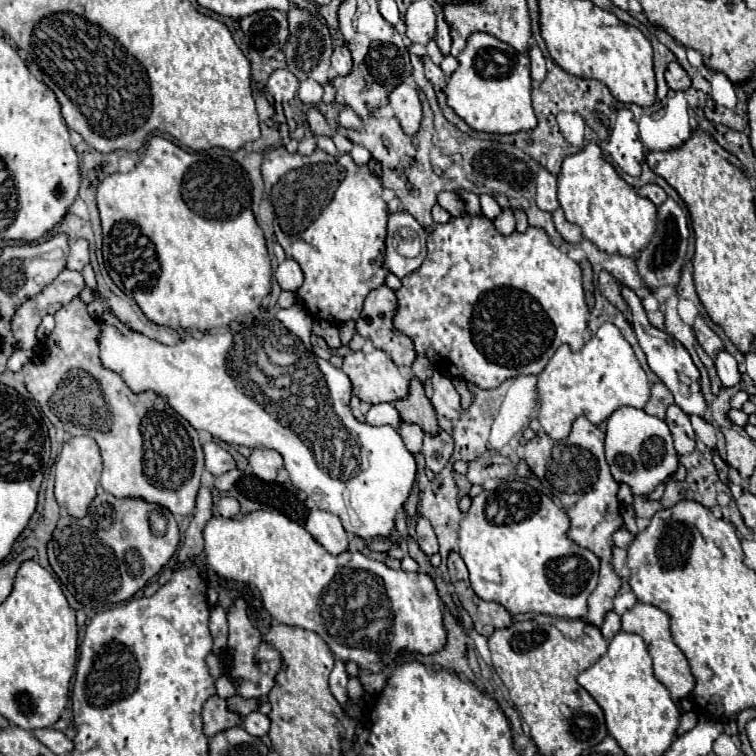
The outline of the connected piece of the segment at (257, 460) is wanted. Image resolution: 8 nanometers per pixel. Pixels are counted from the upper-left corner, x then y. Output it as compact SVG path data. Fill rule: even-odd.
M253 449L249 455L249 465L253 473L263 481L275 481L277 471L283 465L283 459L273 449Z

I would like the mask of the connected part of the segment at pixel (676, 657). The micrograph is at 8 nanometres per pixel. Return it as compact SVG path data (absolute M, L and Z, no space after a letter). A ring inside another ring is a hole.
M635 603L627 613L623 613L621 617L621 629L623 631L629 631L629 633L637 633L645 639L645 645L649 649L649 655L653 659L653 671L655 671L655 677L669 689L673 701L679 701L683 699L685 695L689 695L689 691L693 689L695 685L695 677L689 669L689 663L687 663L687 657L683 655L683 651L673 643L673 637L671 637L671 619L665 611L653 607L653 605L647 605L647 603Z

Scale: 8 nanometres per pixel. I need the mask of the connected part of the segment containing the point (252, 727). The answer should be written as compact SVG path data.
M253 711L253 713L249 713L249 715L243 719L245 731L249 731L249 733L255 735L255 737L267 735L267 733L269 733L269 725L271 725L269 717L263 715L261 711Z

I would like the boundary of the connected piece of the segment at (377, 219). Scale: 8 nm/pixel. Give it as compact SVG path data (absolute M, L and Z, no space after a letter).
M277 147L265 153L261 175L265 181L265 193L271 197L273 207L283 207L277 209L281 231L293 241L299 241L299 245L285 245L285 249L287 255L291 255L301 265L305 275L305 281L297 291L301 305L311 313L313 319L323 319L333 325L341 325L349 319L357 321L369 291L385 285L385 277L389 275L383 265L389 211L387 203L381 199L383 189L379 179L367 169L367 165L353 163L353 157L347 153L333 157L321 149L315 149L311 155L301 155L289 153L285 147Z

